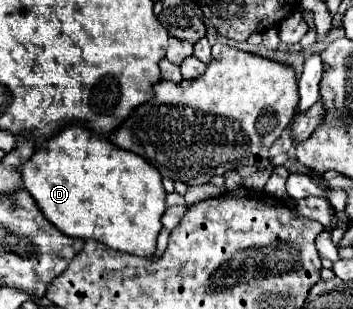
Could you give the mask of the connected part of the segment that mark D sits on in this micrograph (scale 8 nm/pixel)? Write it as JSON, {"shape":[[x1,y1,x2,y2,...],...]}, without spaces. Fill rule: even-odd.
{"shape":[[74,124,42,142,20,170,24,188,62,234,100,240,136,256,154,254,160,218,166,210,166,190,160,172,142,156]]}

